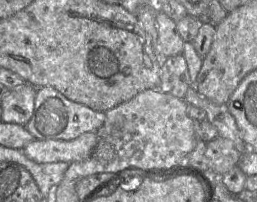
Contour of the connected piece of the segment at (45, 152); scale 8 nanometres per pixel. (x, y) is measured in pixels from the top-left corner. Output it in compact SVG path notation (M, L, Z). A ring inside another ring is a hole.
M87 132L73 140L34 139L22 151L36 163L72 163L87 159L94 151L97 142L97 133Z

